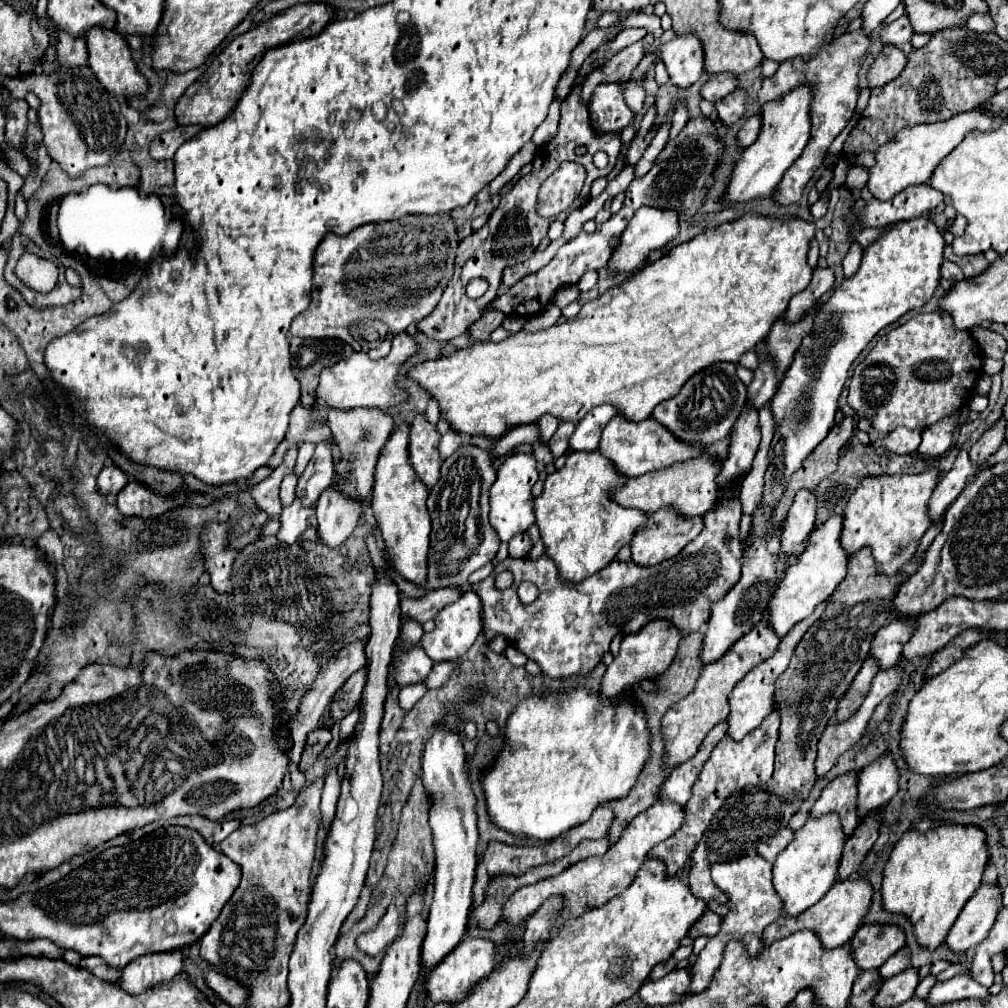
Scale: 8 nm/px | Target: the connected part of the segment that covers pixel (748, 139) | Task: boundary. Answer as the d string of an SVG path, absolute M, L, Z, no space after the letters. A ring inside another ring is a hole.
M751 115L751 117L745 121L743 129L741 129L739 135L737 135L737 139L739 139L739 143L741 143L743 147L749 147L751 143L755 143L755 139L759 137L759 131L761 131L761 123L763 123L761 115Z

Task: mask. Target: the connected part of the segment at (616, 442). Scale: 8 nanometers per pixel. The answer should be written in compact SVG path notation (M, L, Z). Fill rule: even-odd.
M615 415L603 429L597 451L601 455L605 455L607 459L611 459L623 475L641 477L651 471L669 467L677 461L695 459L703 453L703 447L699 443L687 443L687 441L677 439L671 431L667 431L667 427L659 427L659 423L655 423L655 419L635 423L635 421L627 421L621 415Z

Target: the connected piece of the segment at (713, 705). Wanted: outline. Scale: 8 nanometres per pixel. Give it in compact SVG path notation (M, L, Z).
M763 617L751 633L747 633L743 639L739 639L735 643L735 647L731 647L731 651L723 659L719 659L719 663L707 665L701 671L701 677L695 685L695 691L689 697L685 697L683 701L675 703L663 717L661 733L663 733L663 739L665 739L665 749L669 751L667 753L667 765L669 767L675 767L675 765L691 759L691 755L695 755L695 751L703 743L705 735L717 723L721 723L729 717L729 713L731 713L731 705L729 705L731 691L753 667L757 667L761 661L769 659L775 653L775 647L779 645L779 641L781 641L781 637L777 637L771 623L767 623L767 617Z

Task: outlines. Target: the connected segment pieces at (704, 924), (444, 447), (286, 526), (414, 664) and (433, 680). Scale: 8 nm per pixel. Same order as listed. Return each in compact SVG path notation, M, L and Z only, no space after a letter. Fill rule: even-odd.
M707 909L707 913L703 913L699 923L695 923L695 927L690 929L688 936L692 939L699 936L713 937L719 933L719 929L721 929L721 917Z
M449 429L443 437L441 437L441 443L439 443L439 451L441 451L441 457L443 459L447 459L459 445L463 443L463 435L459 433L459 431L455 431L455 429Z
M299 497L289 507L283 507L281 511L281 531L277 533L277 539L291 545L299 541L303 531L311 525L311 519L315 517L315 505L305 507Z
M419 649L419 651L411 651L411 655L403 655L403 663L399 663L399 685L413 685L413 683L423 683L431 669L433 669L435 661L431 661L431 657Z
M451 661L451 663L437 663L435 665L435 671L431 673L431 677L425 681L425 685L429 687L429 689L437 689L437 687L443 687L447 681L449 681L449 677L451 677L451 673L457 669L457 665Z

